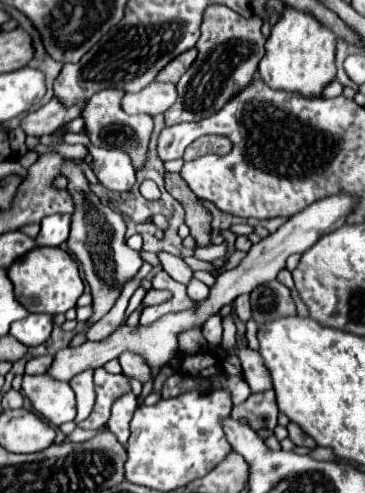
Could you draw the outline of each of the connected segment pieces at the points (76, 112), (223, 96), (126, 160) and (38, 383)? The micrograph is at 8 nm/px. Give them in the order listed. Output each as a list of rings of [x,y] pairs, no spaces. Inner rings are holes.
[[[52,97],[46,105],[42,105],[38,111],[28,113],[22,121],[22,129],[26,131],[26,135],[48,135],[54,133],[56,129],[60,129],[64,123],[76,119],[82,115],[84,103],[74,103],[70,107],[66,107],[64,103],[60,103],[60,99]]]
[[[212,5],[204,11],[202,35],[196,43],[198,57],[178,81],[178,99],[166,111],[166,125],[184,121],[200,121],[220,111],[228,99],[238,95],[254,77],[260,59],[264,57],[266,37],[260,31],[262,19],[252,15],[244,19],[224,5]]]
[[[72,138],[70,144],[84,144],[88,147],[92,159],[96,159],[94,173],[100,183],[112,191],[130,191],[136,183],[136,171],[130,165],[130,157],[118,149],[100,149],[92,147],[89,138]]]
[[[26,375],[24,389],[32,407],[52,425],[74,421],[76,399],[68,383],[58,383],[50,375]]]

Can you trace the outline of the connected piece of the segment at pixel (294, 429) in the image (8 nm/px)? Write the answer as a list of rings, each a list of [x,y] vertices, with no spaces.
[[[288,423],[288,437],[290,437],[290,441],[294,443],[294,445],[298,445],[298,447],[308,447],[308,449],[314,449],[316,447],[316,443],[296,425],[296,423]]]

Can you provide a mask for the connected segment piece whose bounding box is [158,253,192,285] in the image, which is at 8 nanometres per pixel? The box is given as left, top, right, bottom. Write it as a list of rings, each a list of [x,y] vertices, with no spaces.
[[[158,253],[160,261],[162,261],[162,269],[178,283],[188,285],[192,279],[192,269],[188,269],[188,265],[182,261],[182,257],[174,257],[170,253]]]

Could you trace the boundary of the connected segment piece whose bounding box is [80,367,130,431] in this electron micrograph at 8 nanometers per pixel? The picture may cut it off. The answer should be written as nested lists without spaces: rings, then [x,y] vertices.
[[[102,367],[94,371],[94,387],[96,387],[96,403],[92,413],[88,415],[88,419],[84,419],[80,423],[82,429],[100,429],[102,425],[106,425],[112,403],[118,399],[118,395],[124,395],[130,391],[130,379],[122,373],[122,375],[112,375],[108,371],[104,371]]]

